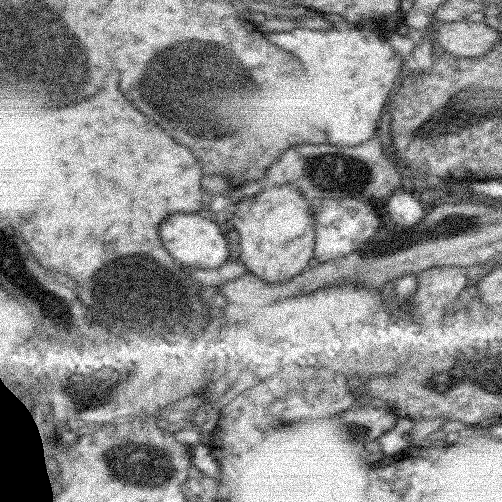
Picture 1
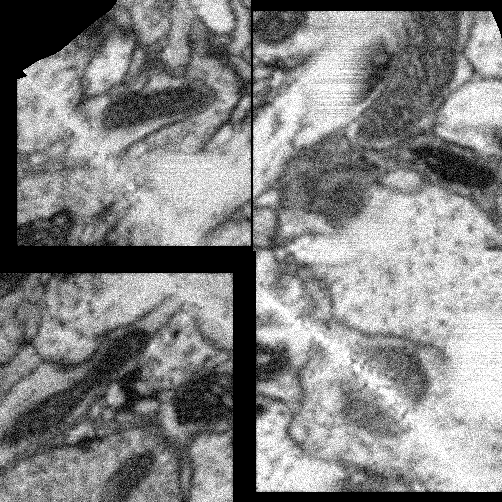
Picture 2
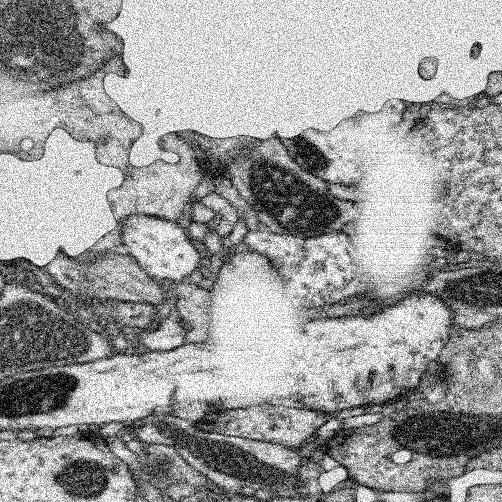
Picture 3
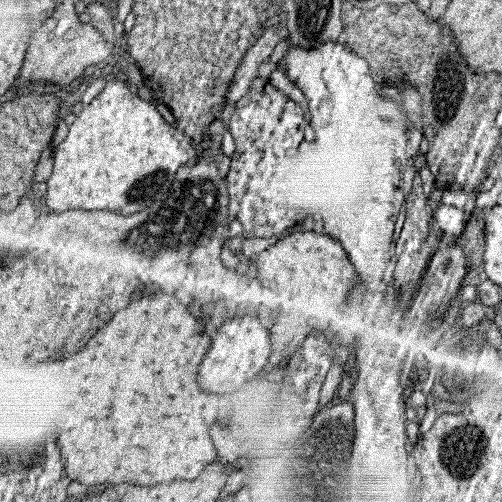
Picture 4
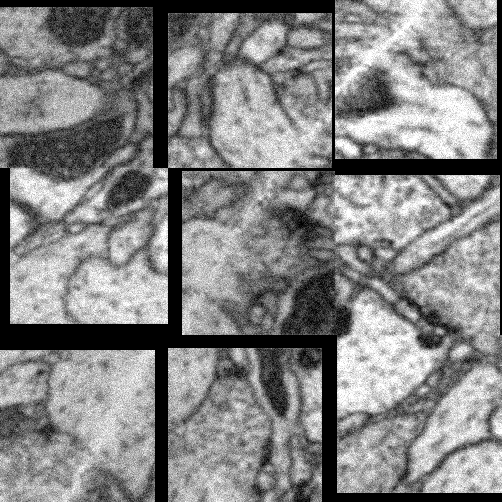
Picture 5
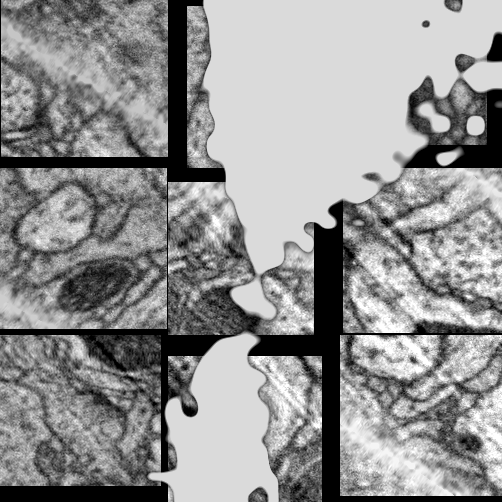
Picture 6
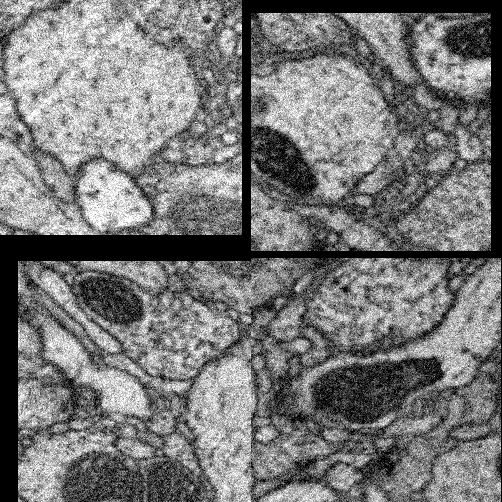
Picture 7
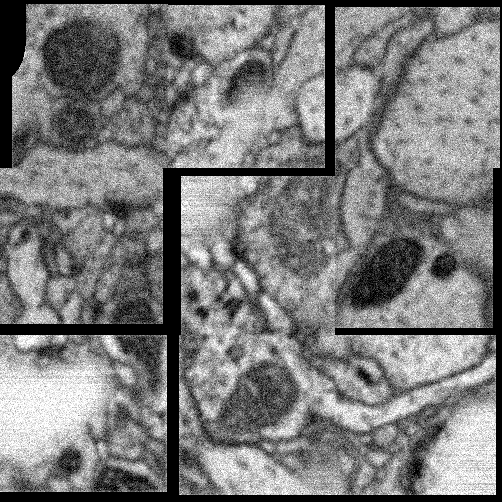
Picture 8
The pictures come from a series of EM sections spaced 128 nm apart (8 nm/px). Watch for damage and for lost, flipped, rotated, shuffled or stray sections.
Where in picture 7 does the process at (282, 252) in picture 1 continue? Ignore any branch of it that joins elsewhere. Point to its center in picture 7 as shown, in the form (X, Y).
(231, 408)

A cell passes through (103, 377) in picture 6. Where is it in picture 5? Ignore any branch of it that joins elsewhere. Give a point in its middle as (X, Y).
(291, 58)

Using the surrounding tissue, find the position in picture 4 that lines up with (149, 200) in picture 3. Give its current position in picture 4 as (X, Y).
(196, 347)

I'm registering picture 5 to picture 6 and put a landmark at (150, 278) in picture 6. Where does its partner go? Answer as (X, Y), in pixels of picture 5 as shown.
(73, 205)

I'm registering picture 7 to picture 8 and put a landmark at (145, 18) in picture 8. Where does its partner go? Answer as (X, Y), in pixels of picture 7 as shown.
(56, 428)

